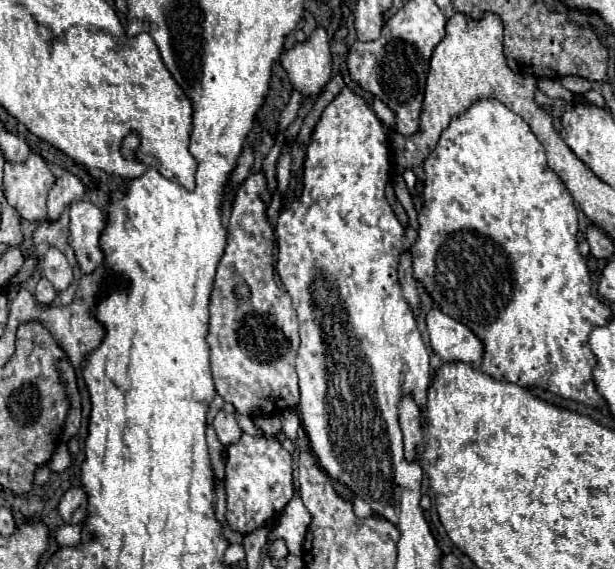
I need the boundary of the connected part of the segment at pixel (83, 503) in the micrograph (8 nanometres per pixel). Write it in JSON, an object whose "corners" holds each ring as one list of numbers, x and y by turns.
{"corners":[[69,488,63,494,57,510,65,524,83,524,87,520,87,504,89,502,83,488]]}

